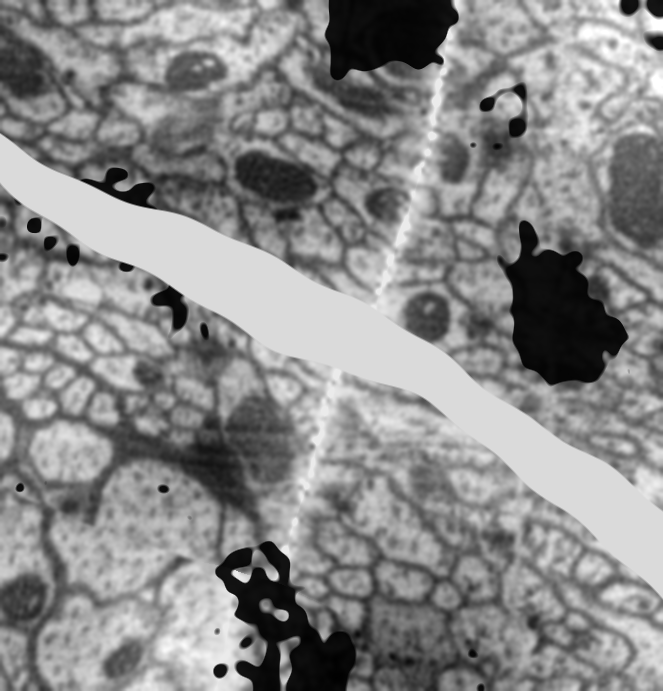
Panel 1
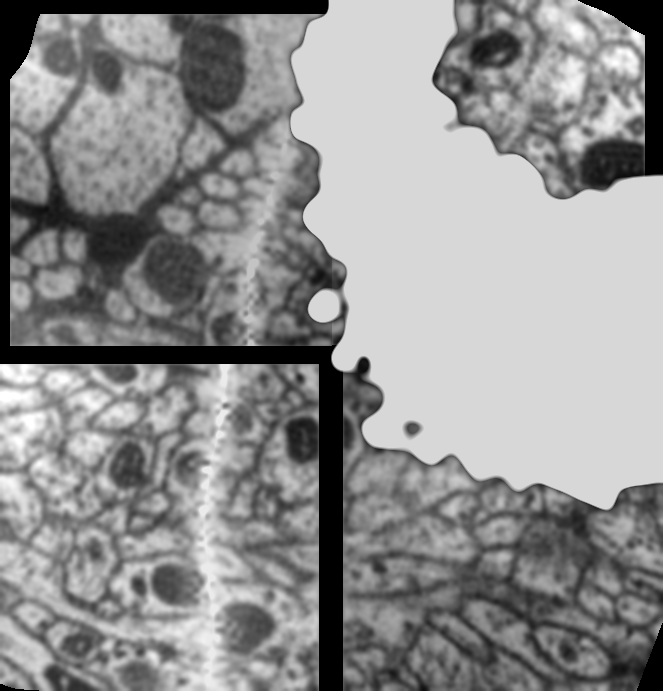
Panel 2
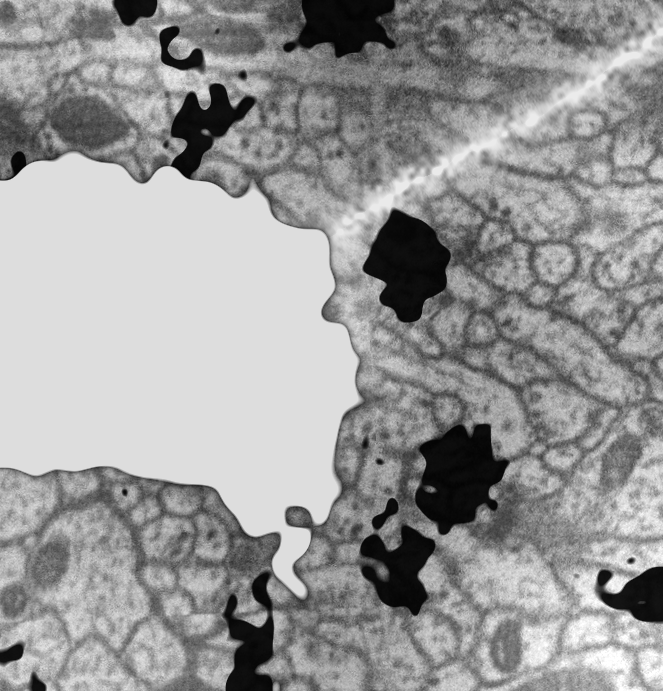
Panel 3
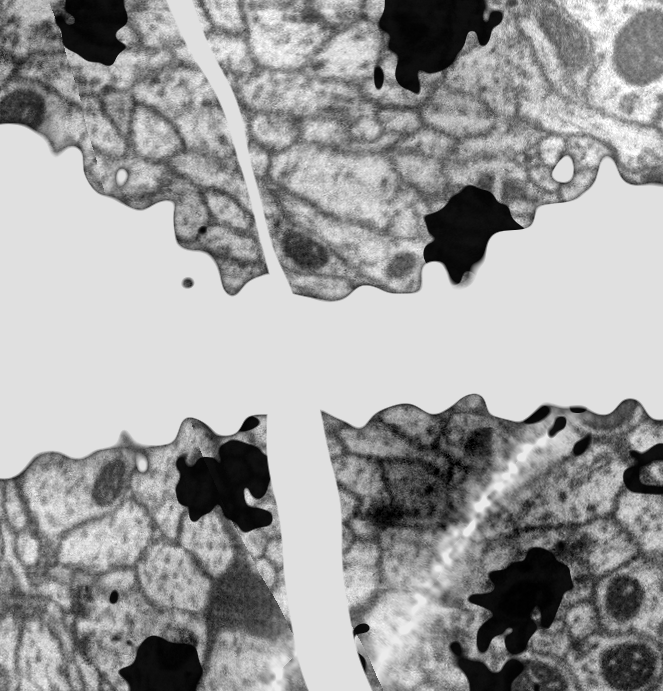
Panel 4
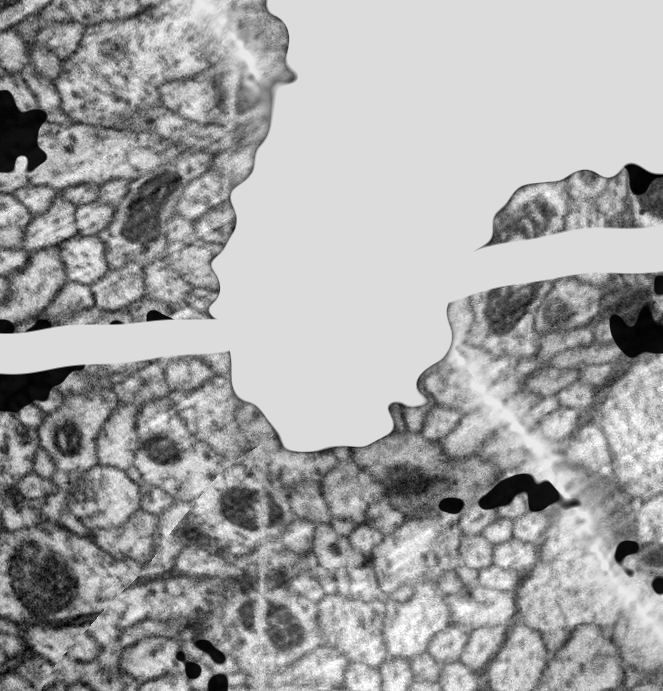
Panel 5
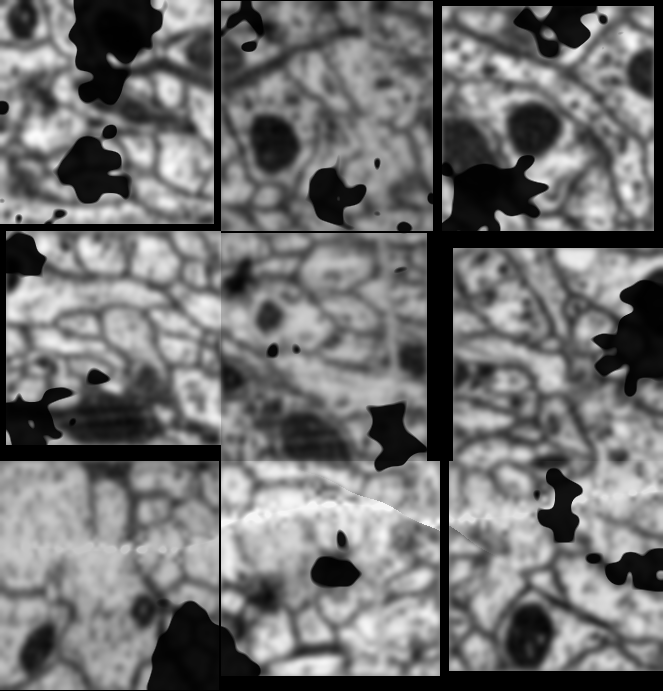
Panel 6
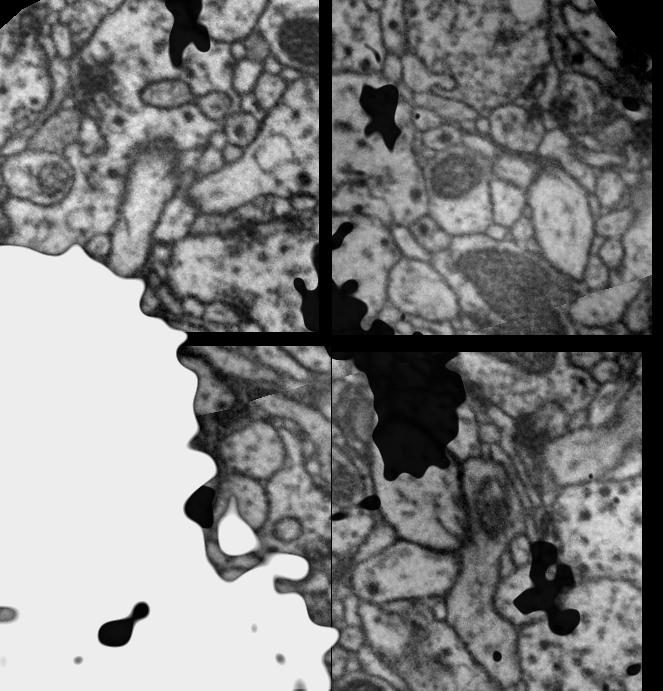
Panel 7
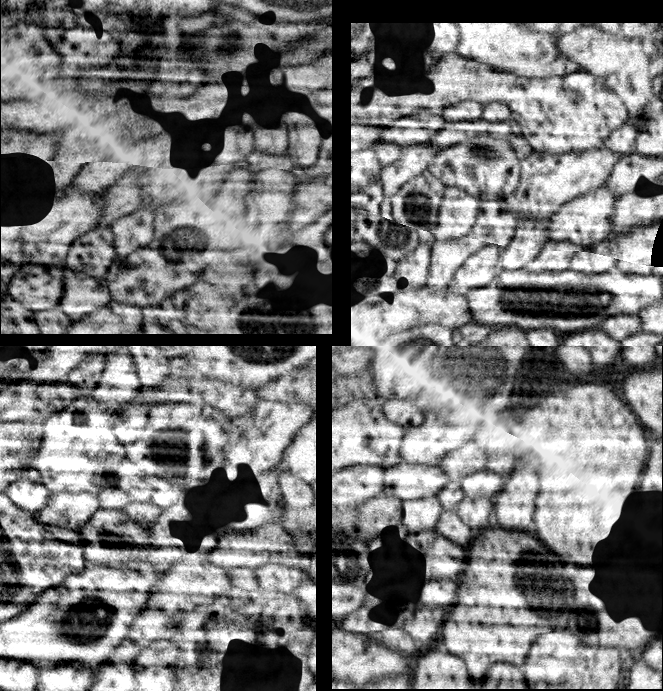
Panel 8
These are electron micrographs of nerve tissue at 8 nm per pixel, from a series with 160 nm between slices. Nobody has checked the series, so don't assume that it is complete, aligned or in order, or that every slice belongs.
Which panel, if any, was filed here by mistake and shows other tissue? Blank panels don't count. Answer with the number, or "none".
7

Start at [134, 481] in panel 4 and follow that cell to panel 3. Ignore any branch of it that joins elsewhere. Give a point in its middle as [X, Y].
[85, 568]

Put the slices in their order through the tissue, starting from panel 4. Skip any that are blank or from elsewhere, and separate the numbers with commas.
4, 6, 1, 3, 8, 2, 5

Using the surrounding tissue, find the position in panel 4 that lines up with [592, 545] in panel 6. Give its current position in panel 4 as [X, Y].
[650, 511]

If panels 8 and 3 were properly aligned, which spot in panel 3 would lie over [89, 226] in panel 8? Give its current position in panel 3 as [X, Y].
[490, 210]

